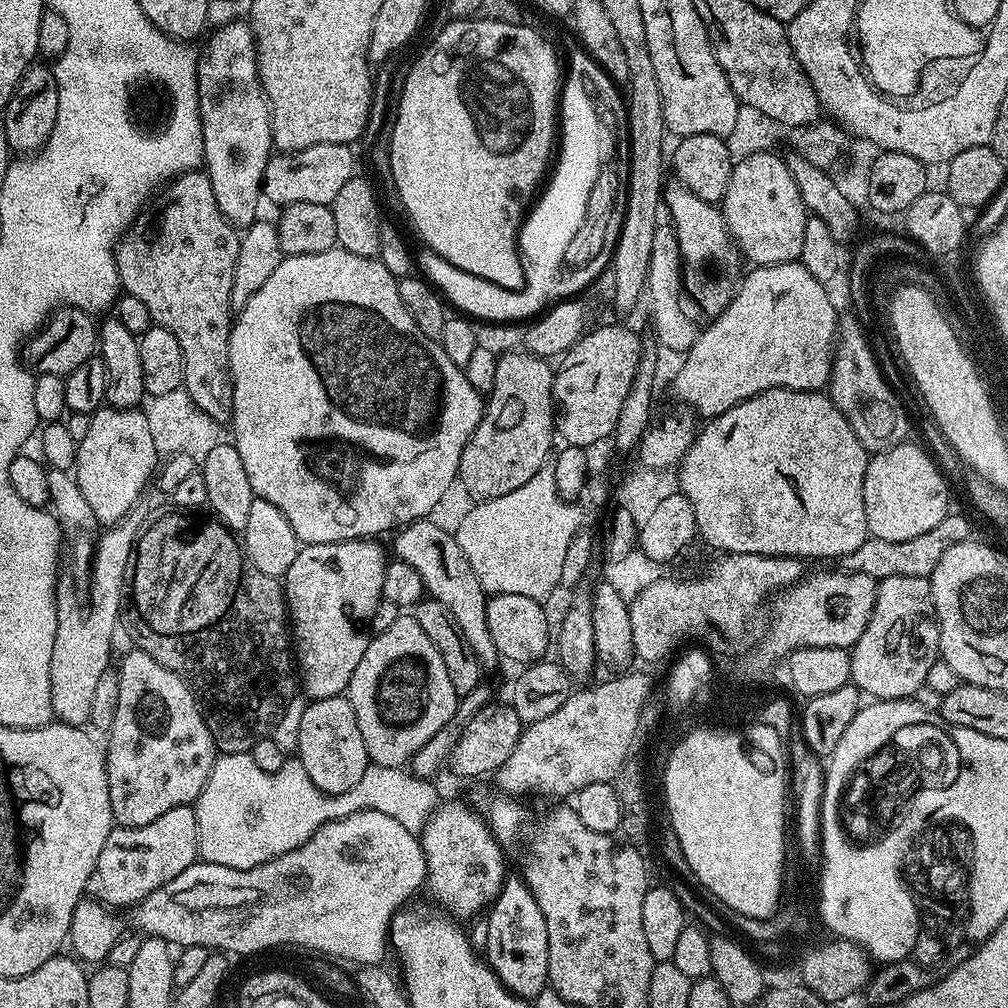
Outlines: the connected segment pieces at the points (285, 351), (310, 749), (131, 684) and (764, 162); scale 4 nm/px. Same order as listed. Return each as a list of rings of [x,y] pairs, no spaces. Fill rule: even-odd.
[[[337,246],[337,247],[334,247],[334,248],[331,248],[331,249],[330,249],[330,250],[322,250],[322,254],[298,254],[298,255],[297,255],[297,256],[285,256],[285,257],[284,257],[284,259],[283,259],[283,260],[281,260],[281,262],[280,262],[280,265],[279,265],[279,266],[278,266],[278,270],[274,270],[274,274],[270,274],[270,278],[266,278],[266,282],[265,282],[265,284],[263,284],[263,285],[262,285],[262,286],[258,286],[258,290],[257,290],[257,291],[256,291],[256,293],[255,293],[255,294],[254,294],[254,298],[250,298],[250,302],[246,302],[246,306],[245,306],[245,307],[244,307],[244,308],[242,308],[242,309],[239,309],[239,311],[237,311],[237,312],[236,312],[236,313],[235,313],[235,316],[234,316],[234,323],[233,323],[233,325],[232,325],[232,333],[231,333],[231,334],[230,334],[230,370],[231,370],[231,371],[232,371],[232,389],[233,389],[233,390],[234,390],[234,406],[233,406],[233,407],[232,407],[232,419],[231,419],[231,421],[230,421],[230,429],[231,429],[231,428],[232,428],[232,436],[230,436],[230,440],[231,440],[231,443],[233,443],[233,444],[235,444],[235,446],[236,446],[236,449],[237,449],[237,450],[238,450],[238,455],[240,455],[240,456],[241,456],[241,458],[242,458],[242,466],[243,466],[243,468],[244,468],[244,469],[245,469],[245,470],[246,470],[246,478],[250,478],[250,486],[251,486],[251,487],[252,487],[252,495],[253,495],[253,497],[255,497],[255,499],[257,499],[257,500],[265,500],[265,501],[266,501],[266,502],[270,502],[270,503],[271,503],[271,505],[273,505],[273,506],[278,506],[278,510],[282,510],[282,514],[284,514],[284,515],[285,515],[285,516],[286,516],[286,522],[288,522],[288,523],[289,523],[289,524],[290,524],[290,527],[291,527],[291,529],[293,529],[293,530],[294,530],[294,534],[295,534],[295,535],[296,535],[296,537],[297,537],[297,538],[298,538],[298,539],[299,539],[299,540],[300,540],[300,543],[301,543],[301,545],[306,545],[306,544],[337,544],[337,543],[338,543],[338,542],[342,542],[342,541],[343,541],[343,540],[363,540],[363,539],[365,539],[365,538],[380,538],[380,535],[382,535],[382,534],[383,534],[383,532],[388,532],[388,531],[390,531],[390,532],[389,532],[389,533],[391,533],[391,532],[392,532],[392,531],[393,531],[393,530],[399,530],[399,529],[401,529],[401,528],[403,528],[403,527],[404,527],[404,525],[406,525],[406,524],[412,524],[412,523],[413,523],[413,522],[414,522],[414,521],[416,521],[416,520],[422,520],[422,519],[425,519],[425,518],[428,518],[428,517],[431,517],[431,516],[432,516],[432,515],[433,515],[433,513],[432,513],[432,511],[434,511],[434,510],[435,510],[435,508],[436,508],[436,507],[438,507],[438,506],[439,506],[439,504],[440,504],[440,499],[442,499],[442,498],[443,498],[443,496],[444,496],[444,495],[446,495],[446,494],[447,494],[447,492],[448,492],[448,487],[450,487],[450,486],[451,486],[451,484],[452,484],[452,483],[453,483],[453,484],[454,484],[454,485],[455,485],[455,484],[456,484],[456,483],[457,483],[457,480],[458,480],[458,473],[459,473],[459,471],[460,471],[460,459],[461,459],[461,458],[462,458],[462,450],[463,450],[463,449],[464,449],[464,447],[465,447],[465,446],[466,446],[466,442],[467,442],[467,441],[468,441],[468,439],[469,439],[469,438],[470,438],[470,434],[474,434],[474,430],[475,430],[475,429],[476,429],[476,427],[477,427],[477,426],[478,426],[478,422],[479,422],[479,421],[480,421],[480,420],[481,420],[481,418],[482,418],[482,417],[483,417],[483,416],[484,416],[484,405],[485,405],[485,403],[486,403],[486,400],[485,400],[485,397],[484,397],[484,396],[483,396],[483,395],[482,395],[482,393],[480,393],[480,392],[479,392],[479,391],[478,391],[478,390],[474,390],[474,386],[470,386],[470,382],[469,382],[469,381],[468,381],[468,379],[467,379],[467,378],[466,378],[466,374],[465,374],[465,373],[464,373],[464,370],[463,370],[463,368],[459,368],[459,367],[458,367],[458,366],[454,366],[454,362],[450,362],[450,358],[446,358],[446,350],[442,350],[442,346],[441,346],[441,345],[440,345],[440,343],[439,343],[439,342],[437,342],[437,341],[435,341],[435,340],[431,340],[431,339],[430,339],[430,338],[426,338],[426,334],[422,334],[422,330],[418,330],[418,322],[414,322],[414,318],[410,318],[410,310],[406,310],[406,306],[402,306],[402,298],[401,298],[401,297],[400,297],[400,295],[399,295],[399,294],[398,294],[398,278],[397,278],[397,277],[396,277],[396,276],[395,276],[395,275],[394,275],[394,274],[390,274],[390,270],[386,270],[386,266],[385,266],[385,265],[384,265],[384,264],[383,264],[383,263],[382,263],[382,261],[380,261],[380,259],[378,259],[378,258],[373,258],[373,257],[371,257],[371,256],[363,256],[363,255],[362,255],[362,254],[350,254],[350,250],[346,250],[346,249],[345,249],[345,248],[341,248],[341,247],[339,247],[339,246]],[[323,436],[329,436],[329,438],[330,438],[330,437],[332,437],[332,436],[344,436],[344,440],[352,440],[352,441],[354,441],[354,442],[358,442],[358,443],[359,443],[359,444],[360,444],[360,445],[361,445],[361,446],[367,446],[367,447],[368,447],[368,449],[370,449],[370,450],[371,450],[371,452],[376,452],[376,456],[368,456],[368,460],[364,460],[364,456],[359,456],[359,458],[358,458],[358,462],[357,462],[357,463],[356,463],[356,464],[350,464],[350,470],[349,470],[349,471],[348,471],[348,472],[346,472],[346,473],[343,473],[343,476],[342,476],[342,473],[341,473],[341,471],[340,471],[340,469],[338,469],[338,468],[336,468],[336,467],[335,467],[335,466],[333,466],[333,464],[332,464],[332,463],[331,463],[331,462],[329,462],[329,461],[328,461],[328,460],[327,460],[327,459],[326,459],[326,457],[325,457],[325,456],[323,456],[323,455],[321,455],[321,456],[320,456],[320,457],[319,457],[319,459],[317,459],[317,457],[316,457],[316,460],[317,460],[317,461],[316,461],[316,460],[315,460],[315,458],[314,458],[314,457],[312,457],[312,456],[311,456],[311,454],[310,454],[310,453],[308,453],[308,452],[307,452],[307,450],[306,450],[306,449],[304,449],[304,448],[303,448],[303,444],[314,444],[314,446],[316,446],[316,445],[319,445],[319,444],[320,444],[320,439],[322,439],[322,437],[323,437]],[[308,471],[312,471],[312,472],[316,472],[316,473],[314,473],[314,474],[313,474],[313,476],[304,476],[304,472],[308,472]],[[341,476],[342,476],[342,479],[344,479],[344,480],[345,480],[345,482],[346,482],[346,483],[348,483],[348,484],[352,484],[352,489],[350,489],[350,490],[349,490],[349,492],[348,492],[348,496],[347,496],[347,494],[346,494],[346,493],[344,493],[344,492],[343,492],[343,490],[342,490],[342,489],[340,489],[340,488],[339,488],[339,486],[338,486],[338,485],[336,485],[336,484],[335,484],[335,482],[334,482],[334,481],[332,481],[332,480],[336,480],[336,479],[338,479],[338,478],[340,478],[340,479],[341,479]]]
[[[347,695],[322,698],[307,705],[298,731],[296,752],[302,766],[306,766],[306,774],[310,774],[310,782],[314,782],[318,790],[337,796],[358,783],[370,761],[366,742],[362,742],[362,730],[358,730],[358,718],[354,718],[354,706]]]
[[[132,650],[118,665],[118,671],[118,710],[106,734],[108,744],[104,753],[104,769],[108,772],[112,819],[119,827],[133,828],[146,826],[146,822],[154,822],[154,818],[162,818],[162,814],[166,814],[166,810],[174,810],[174,806],[195,805],[210,778],[218,749],[204,721],[204,713],[200,711],[196,693],[178,674],[166,670],[166,666],[154,662],[150,654],[139,650]]]
[[[772,150],[761,151],[733,163],[730,174],[730,186],[722,201],[724,220],[728,224],[728,233],[740,247],[741,257],[745,261],[753,260],[753,265],[785,264],[791,260],[799,261],[802,254],[802,234],[806,230],[808,216],[798,186],[788,169],[788,161],[782,155],[775,156]]]

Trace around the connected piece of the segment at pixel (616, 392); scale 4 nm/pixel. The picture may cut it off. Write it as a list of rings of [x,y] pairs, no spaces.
[[[604,324],[601,328],[593,327],[585,331],[580,341],[565,352],[552,377],[552,401],[556,403],[556,431],[565,445],[591,449],[591,444],[599,440],[606,441],[613,435],[618,422],[619,410],[626,401],[631,383],[638,370],[642,340],[639,340],[628,328],[620,324]]]

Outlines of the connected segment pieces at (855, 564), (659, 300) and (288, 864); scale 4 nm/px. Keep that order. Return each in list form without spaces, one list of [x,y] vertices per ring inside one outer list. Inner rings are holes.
[[[949,514],[938,522],[926,534],[918,534],[918,538],[906,538],[906,542],[886,542],[886,538],[878,538],[869,535],[858,550],[849,556],[841,556],[838,564],[845,572],[857,572],[858,574],[870,574],[877,582],[886,578],[901,576],[902,578],[928,578],[931,577],[934,566],[938,566],[938,558],[950,550],[950,546],[958,546],[958,542],[969,539],[968,520],[964,516]]]
[[[657,227],[652,235],[652,248],[648,251],[648,282],[646,285],[646,304],[652,307],[652,324],[656,327],[655,339],[659,346],[687,353],[698,335],[698,328],[692,325],[690,317],[684,313],[680,305],[682,300],[682,269],[680,267],[680,251],[676,234],[671,227]]]
[[[362,810],[354,814],[346,814],[346,818],[338,818],[334,822],[326,822],[313,834],[302,846],[290,850],[286,854],[276,856],[270,862],[259,864],[253,868],[231,868],[230,866],[218,866],[217,864],[205,864],[197,862],[191,864],[178,878],[170,878],[166,886],[154,890],[140,904],[132,905],[130,915],[136,923],[135,931],[145,937],[156,936],[165,940],[170,946],[177,949],[189,948],[190,946],[202,946],[209,950],[219,950],[224,954],[237,952],[240,956],[248,956],[251,952],[264,952],[267,948],[276,948],[279,944],[297,944],[300,948],[313,948],[316,954],[323,954],[328,958],[335,958],[337,961],[353,960],[356,966],[376,966],[390,948],[390,933],[392,931],[392,919],[401,908],[409,903],[408,900],[416,891],[425,887],[428,879],[426,870],[426,854],[420,845],[420,838],[417,833],[406,830],[402,822],[390,818],[390,814],[381,814],[379,810]]]

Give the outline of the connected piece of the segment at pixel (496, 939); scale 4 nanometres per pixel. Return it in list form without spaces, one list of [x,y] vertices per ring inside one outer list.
[[[522,878],[505,879],[496,901],[487,909],[488,952],[486,959],[494,974],[515,996],[534,998],[549,987],[546,918]]]

